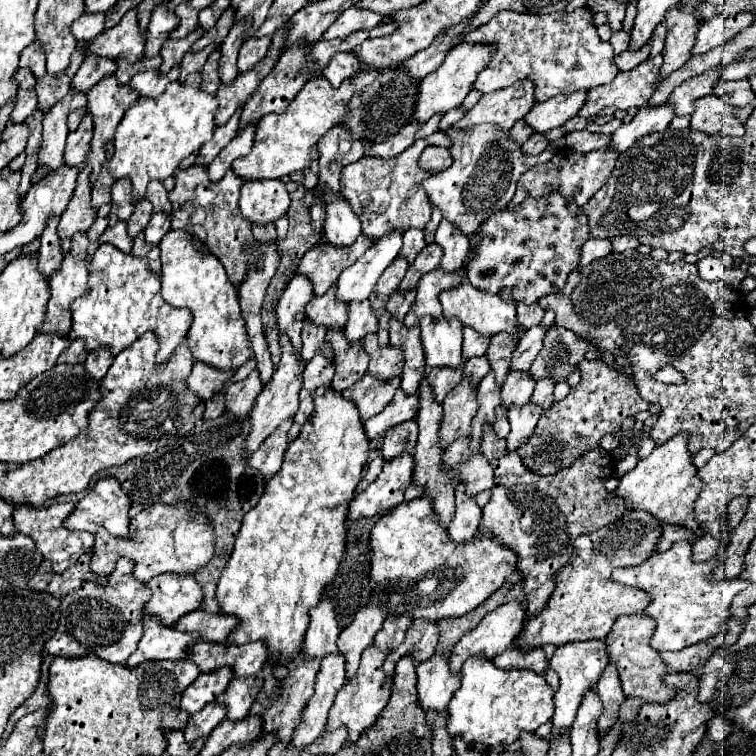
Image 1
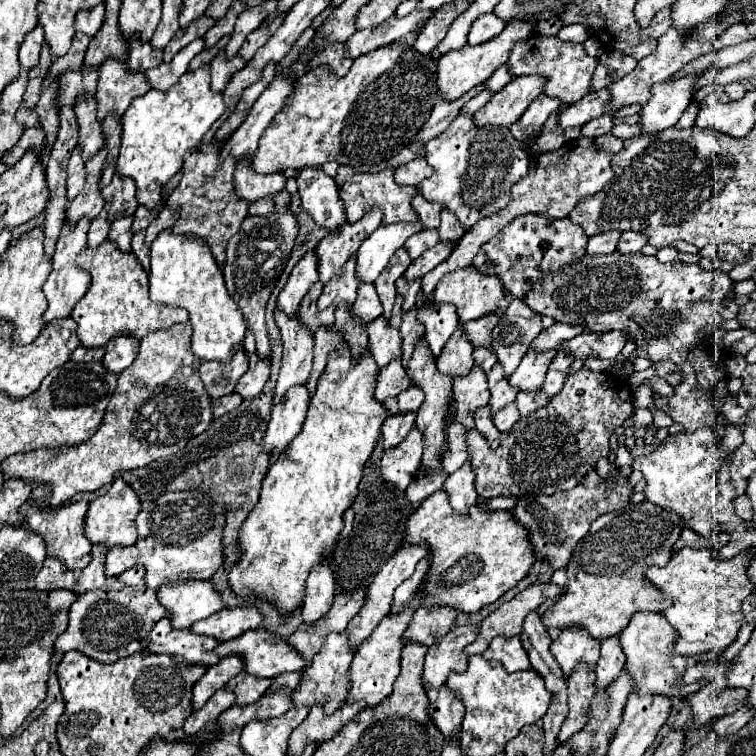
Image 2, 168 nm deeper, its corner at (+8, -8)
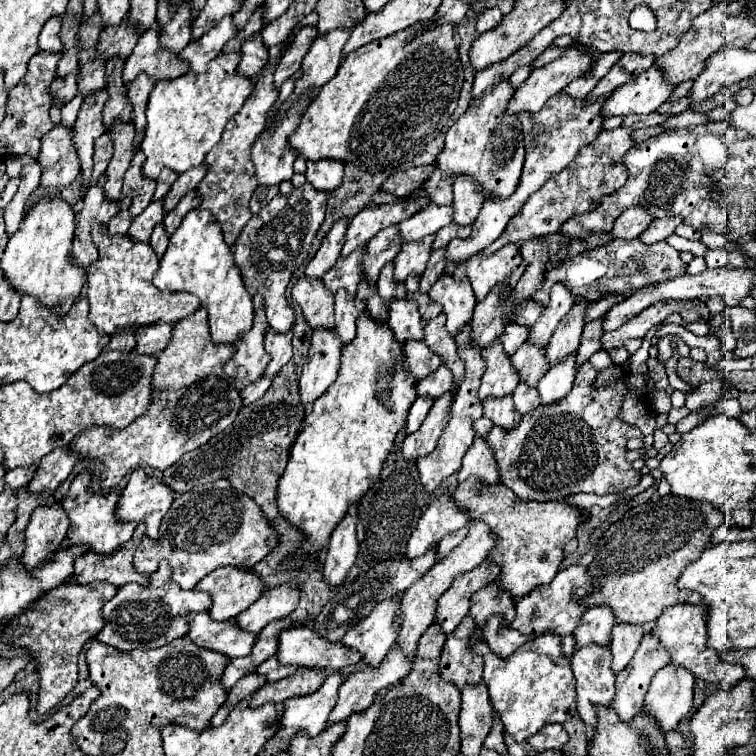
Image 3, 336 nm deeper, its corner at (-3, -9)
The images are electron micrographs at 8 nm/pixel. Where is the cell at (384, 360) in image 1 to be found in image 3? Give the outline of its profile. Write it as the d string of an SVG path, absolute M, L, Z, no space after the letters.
M409 298L393 300L387 324L391 326L399 342L423 340L423 322L415 300L409 300Z

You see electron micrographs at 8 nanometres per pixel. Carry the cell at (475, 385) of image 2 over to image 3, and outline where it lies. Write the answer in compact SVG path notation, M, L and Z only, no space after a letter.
M495 340L483 350L483 358L487 360L487 370L481 378L479 398L487 398L489 394L505 396L511 394L519 384L519 374L515 366L511 366L511 356L503 350L501 340Z

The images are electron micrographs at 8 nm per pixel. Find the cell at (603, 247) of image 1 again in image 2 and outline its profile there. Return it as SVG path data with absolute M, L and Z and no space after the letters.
M608 231L608 235L594 235L592 239L588 239L586 253L588 255L610 255L616 251L618 237L620 237L620 231Z

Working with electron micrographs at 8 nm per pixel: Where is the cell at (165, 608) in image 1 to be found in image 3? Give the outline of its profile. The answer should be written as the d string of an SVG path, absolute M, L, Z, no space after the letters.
M225 566L205 576L197 588L211 594L213 606L209 614L215 620L231 620L261 598L263 580L253 570Z

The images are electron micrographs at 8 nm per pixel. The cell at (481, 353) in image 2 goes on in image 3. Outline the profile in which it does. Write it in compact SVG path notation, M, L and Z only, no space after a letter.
M515 322L509 324L505 328L505 332L503 332L503 336L499 338L503 342L503 346L505 346L505 352L511 356L515 352L515 348L519 348L519 344L523 344L529 338L529 332L531 332L529 326L525 328L525 326L519 326Z

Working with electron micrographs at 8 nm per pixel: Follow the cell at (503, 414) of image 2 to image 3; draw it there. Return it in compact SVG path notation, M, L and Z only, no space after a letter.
M519 384L513 392L513 400L515 400L515 408L519 414L527 414L541 404L541 396L539 396L537 388L533 388L529 384Z

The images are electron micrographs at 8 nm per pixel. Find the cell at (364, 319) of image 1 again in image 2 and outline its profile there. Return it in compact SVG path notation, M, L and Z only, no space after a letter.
M362 283L358 287L358 297L352 305L352 317L358 325L368 325L382 315L380 299L372 287L372 283Z

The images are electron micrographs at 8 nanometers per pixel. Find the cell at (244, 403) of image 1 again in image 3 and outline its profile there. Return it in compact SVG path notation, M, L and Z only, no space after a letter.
M269 330L265 336L265 348L271 354L271 362L265 370L265 376L275 376L293 356L293 348L291 348L291 340L293 340L293 330L281 334L275 330Z

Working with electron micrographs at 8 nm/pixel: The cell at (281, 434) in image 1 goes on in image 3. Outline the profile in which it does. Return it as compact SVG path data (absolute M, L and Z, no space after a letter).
M315 328L313 338L311 338L311 348L307 354L307 362L303 366L303 374L299 380L301 402L307 414L311 412L315 398L319 398L337 378L341 346L343 344L335 330Z

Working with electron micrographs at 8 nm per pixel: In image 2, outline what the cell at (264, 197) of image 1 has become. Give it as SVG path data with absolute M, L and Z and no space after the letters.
M242 159L236 163L234 187L236 195L248 203L260 199L274 199L284 189L284 175L256 175L252 167L248 167L250 159Z

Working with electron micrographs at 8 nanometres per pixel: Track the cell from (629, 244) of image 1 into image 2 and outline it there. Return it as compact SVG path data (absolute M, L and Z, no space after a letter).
M624 231L624 233L620 235L620 241L618 241L618 245L616 245L616 251L618 251L618 253L636 253L636 251L640 251L646 243L648 243L648 239L644 239L644 235L634 233L634 231Z

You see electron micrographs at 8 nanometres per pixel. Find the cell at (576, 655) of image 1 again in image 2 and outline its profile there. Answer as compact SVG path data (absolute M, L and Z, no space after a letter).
M560 631L560 637L550 645L550 653L556 657L564 677L570 677L580 663L590 667L596 665L600 643L596 643L596 639L588 639L584 631Z

